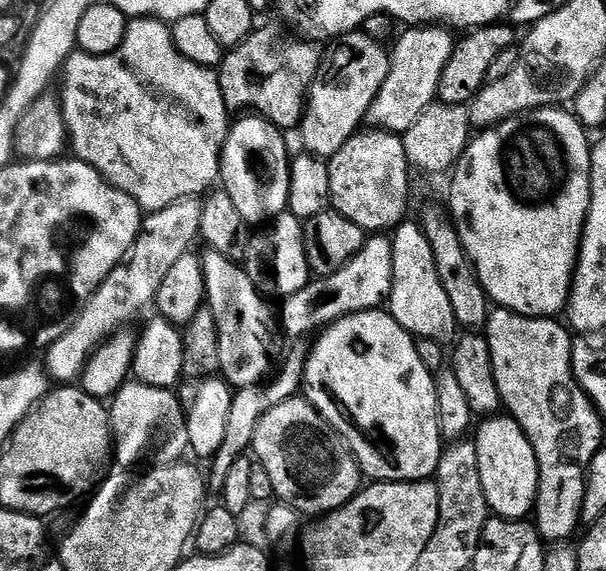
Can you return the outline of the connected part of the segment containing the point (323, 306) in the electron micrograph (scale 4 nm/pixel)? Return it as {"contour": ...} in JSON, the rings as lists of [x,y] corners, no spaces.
{"contour":[[[372,235],[364,242],[364,249],[346,267],[342,267],[334,275],[313,280],[302,291],[294,295],[283,298],[284,305],[278,309],[278,321],[284,324],[284,329],[292,337],[304,337],[307,333],[311,335],[319,334],[321,331],[339,321],[342,317],[348,317],[351,313],[364,313],[368,309],[380,309],[387,302],[392,290],[392,280],[394,279],[394,255],[392,254],[392,243],[387,236]]]}

